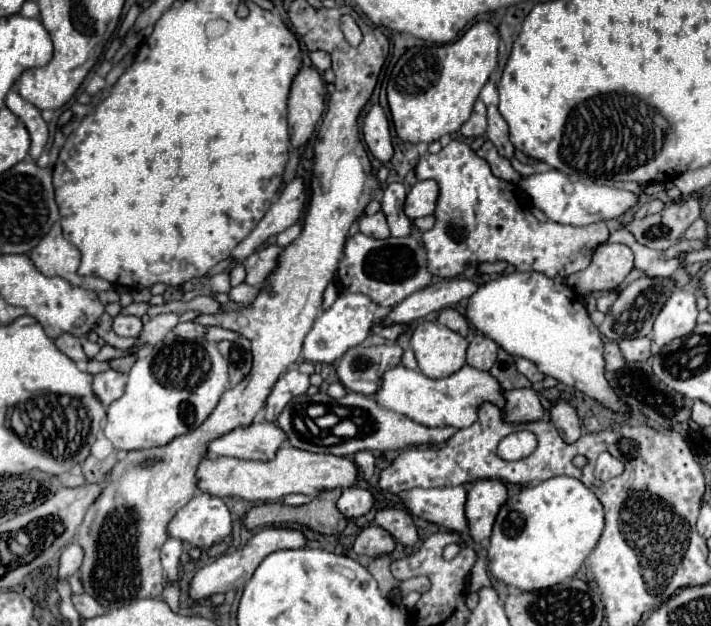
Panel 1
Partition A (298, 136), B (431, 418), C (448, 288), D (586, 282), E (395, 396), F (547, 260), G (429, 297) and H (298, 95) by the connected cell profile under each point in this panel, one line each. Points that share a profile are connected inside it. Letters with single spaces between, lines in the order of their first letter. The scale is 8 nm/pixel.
A H
B E
C G
D
F

